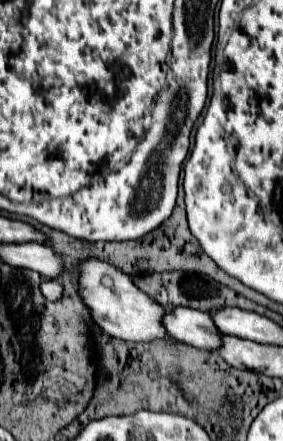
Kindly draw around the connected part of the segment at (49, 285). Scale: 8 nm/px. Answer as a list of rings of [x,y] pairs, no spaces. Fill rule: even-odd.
[[[46,280],[46,282],[42,282],[42,294],[48,300],[60,300],[64,294],[64,286],[56,280]]]

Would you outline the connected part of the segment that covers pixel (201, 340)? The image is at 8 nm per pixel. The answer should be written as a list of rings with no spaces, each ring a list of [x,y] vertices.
[[[172,308],[172,314],[168,314],[168,334],[176,338],[182,344],[216,352],[222,346],[222,332],[216,328],[210,314],[204,314],[200,310],[188,310],[188,308]]]

